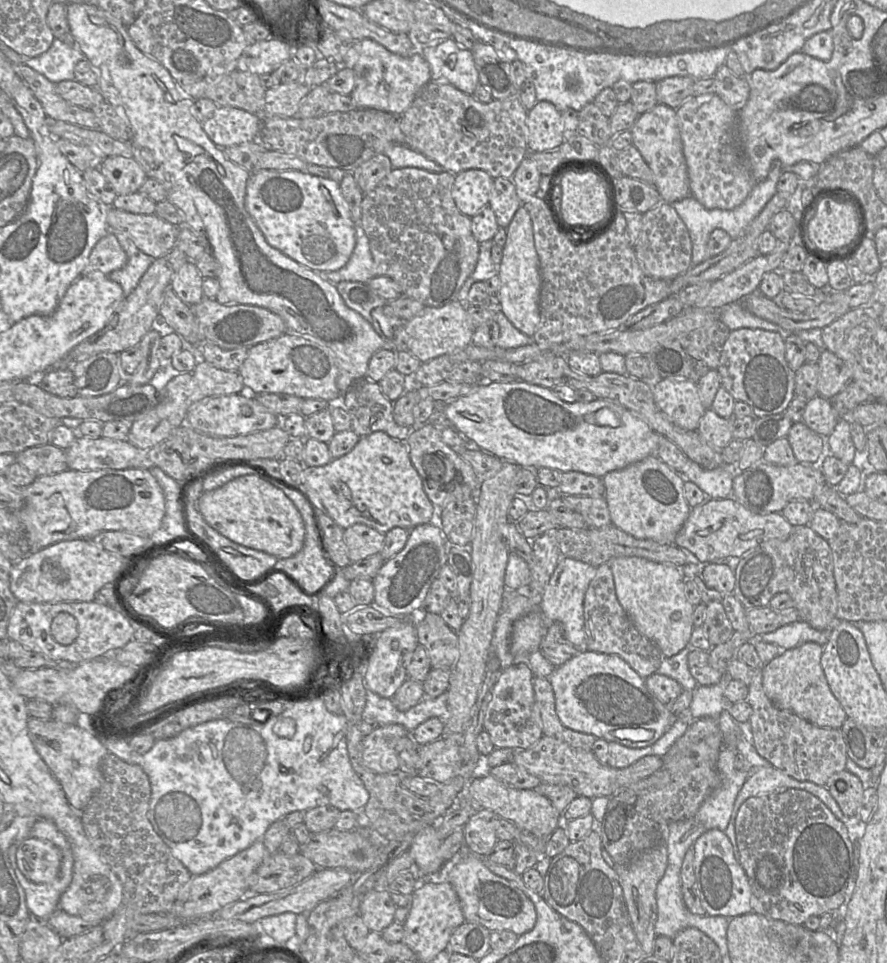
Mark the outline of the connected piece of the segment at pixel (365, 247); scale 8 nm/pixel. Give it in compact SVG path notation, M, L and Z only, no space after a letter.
M361 219L356 223L356 245L345 266L332 272L318 272L323 279L337 284L341 281L367 283L377 276L377 267L371 254L369 240L361 226Z

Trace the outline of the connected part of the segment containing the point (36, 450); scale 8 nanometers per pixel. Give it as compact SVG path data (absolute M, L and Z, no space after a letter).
M50 443L23 450L16 455L16 461L36 477L49 476L68 469L65 450Z

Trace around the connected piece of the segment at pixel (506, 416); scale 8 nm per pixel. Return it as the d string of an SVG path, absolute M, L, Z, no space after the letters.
M522 380L479 383L471 393L447 403L443 412L465 440L475 442L480 450L504 462L531 469L552 468L562 473L577 471L600 478L655 454L661 436L645 420L613 401L596 398L590 402L568 403L555 396L551 389Z

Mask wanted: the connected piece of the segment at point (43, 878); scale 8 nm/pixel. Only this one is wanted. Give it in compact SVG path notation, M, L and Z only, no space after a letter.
M29 836L18 844L16 860L28 880L45 884L58 876L62 853L54 843Z

